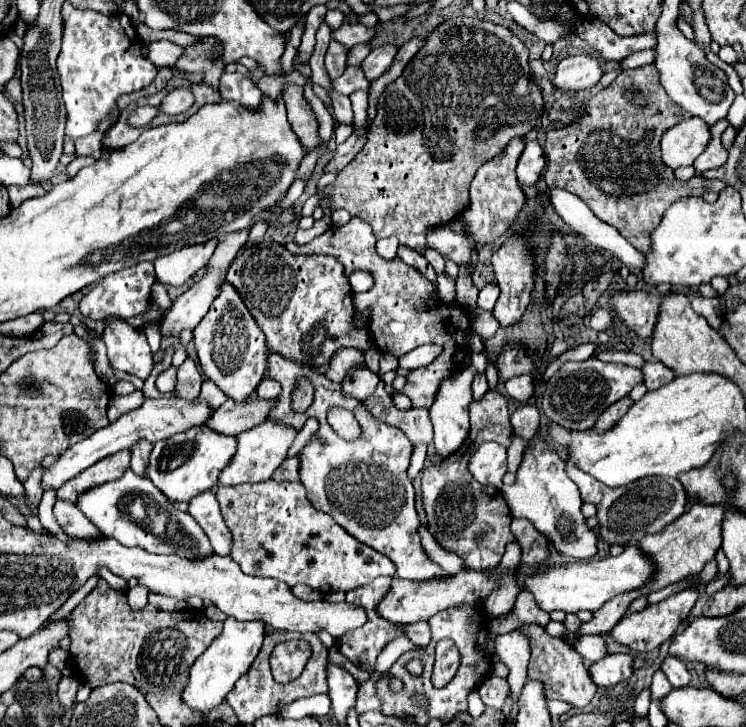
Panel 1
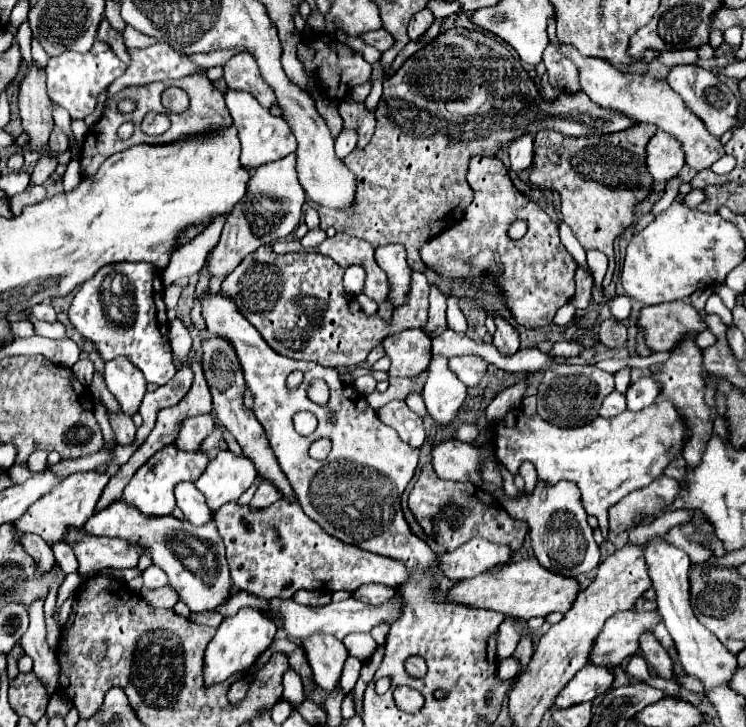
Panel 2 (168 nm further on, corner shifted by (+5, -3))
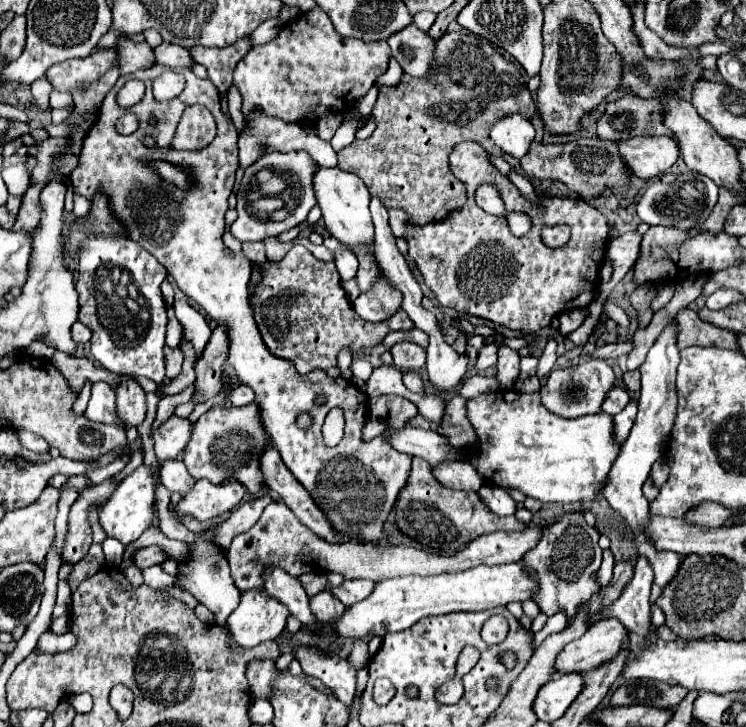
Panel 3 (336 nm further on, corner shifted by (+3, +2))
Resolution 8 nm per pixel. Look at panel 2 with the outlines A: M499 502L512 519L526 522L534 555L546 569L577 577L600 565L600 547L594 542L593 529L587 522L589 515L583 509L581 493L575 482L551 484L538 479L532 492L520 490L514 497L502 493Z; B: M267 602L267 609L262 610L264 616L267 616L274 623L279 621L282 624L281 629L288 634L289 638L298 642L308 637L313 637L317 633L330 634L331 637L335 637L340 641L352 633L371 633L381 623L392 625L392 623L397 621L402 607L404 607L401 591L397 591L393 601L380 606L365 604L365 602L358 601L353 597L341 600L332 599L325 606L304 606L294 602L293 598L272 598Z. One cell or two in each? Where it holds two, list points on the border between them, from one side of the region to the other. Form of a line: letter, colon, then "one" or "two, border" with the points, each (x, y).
A: one
B: one

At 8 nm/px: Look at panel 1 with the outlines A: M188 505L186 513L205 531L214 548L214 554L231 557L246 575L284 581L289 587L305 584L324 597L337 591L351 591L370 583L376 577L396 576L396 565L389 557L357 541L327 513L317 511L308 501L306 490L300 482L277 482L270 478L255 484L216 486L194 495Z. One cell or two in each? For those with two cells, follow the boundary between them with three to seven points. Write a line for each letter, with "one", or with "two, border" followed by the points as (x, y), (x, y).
A: two, border (215, 488), (215, 496), (220, 513), (231, 536), (228, 556)

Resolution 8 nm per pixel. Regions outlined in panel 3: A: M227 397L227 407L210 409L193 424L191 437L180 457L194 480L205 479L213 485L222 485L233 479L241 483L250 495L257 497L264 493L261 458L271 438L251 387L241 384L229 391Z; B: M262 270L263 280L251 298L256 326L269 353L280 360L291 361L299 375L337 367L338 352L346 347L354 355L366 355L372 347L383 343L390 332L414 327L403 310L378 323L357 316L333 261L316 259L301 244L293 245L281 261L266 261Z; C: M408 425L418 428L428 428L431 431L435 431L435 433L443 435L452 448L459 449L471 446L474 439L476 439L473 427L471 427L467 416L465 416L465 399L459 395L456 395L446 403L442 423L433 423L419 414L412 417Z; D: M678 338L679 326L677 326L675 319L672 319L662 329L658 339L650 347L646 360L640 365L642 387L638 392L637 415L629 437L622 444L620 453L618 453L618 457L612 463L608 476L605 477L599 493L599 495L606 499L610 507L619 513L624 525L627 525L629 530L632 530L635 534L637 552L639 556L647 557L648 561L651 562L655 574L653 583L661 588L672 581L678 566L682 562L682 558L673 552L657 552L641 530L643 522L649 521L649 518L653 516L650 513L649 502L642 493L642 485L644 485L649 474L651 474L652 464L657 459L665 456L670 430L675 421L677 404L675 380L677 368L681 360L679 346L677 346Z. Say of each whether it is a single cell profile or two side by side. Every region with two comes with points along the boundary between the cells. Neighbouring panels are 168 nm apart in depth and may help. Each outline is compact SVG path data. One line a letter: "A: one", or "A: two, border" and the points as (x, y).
A: two, border (254, 401), (252, 400), (236, 407), (233, 405), (227, 406)
B: one
C: one
D: one

